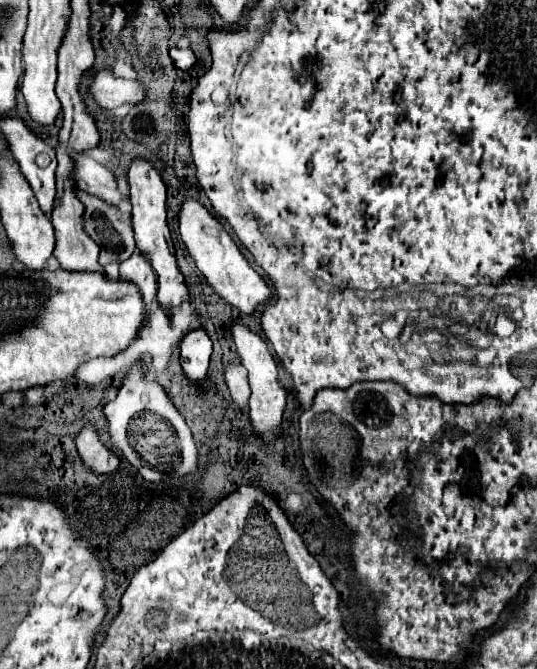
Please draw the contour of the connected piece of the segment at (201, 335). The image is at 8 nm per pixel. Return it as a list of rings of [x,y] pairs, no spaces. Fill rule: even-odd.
[[[191,329],[181,339],[181,367],[189,381],[205,381],[209,371],[211,339],[205,329]]]

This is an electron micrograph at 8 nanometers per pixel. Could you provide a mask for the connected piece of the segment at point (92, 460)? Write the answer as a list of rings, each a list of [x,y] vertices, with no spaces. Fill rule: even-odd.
[[[85,425],[75,439],[83,465],[95,475],[111,475],[119,467],[119,457],[113,455],[97,437],[91,425]]]

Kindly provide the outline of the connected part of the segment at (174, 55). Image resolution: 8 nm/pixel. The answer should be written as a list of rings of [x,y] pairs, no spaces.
[[[171,49],[169,55],[171,55],[171,59],[173,59],[175,69],[179,69],[179,71],[187,71],[187,69],[191,69],[193,63],[195,63],[195,55],[193,55],[191,49]]]

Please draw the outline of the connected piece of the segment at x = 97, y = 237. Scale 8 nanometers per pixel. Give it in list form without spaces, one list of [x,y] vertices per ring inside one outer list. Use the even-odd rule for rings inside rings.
[[[75,189],[75,195],[85,205],[83,229],[101,247],[101,265],[105,267],[131,257],[135,241],[129,213],[123,213],[119,207],[79,189]]]

